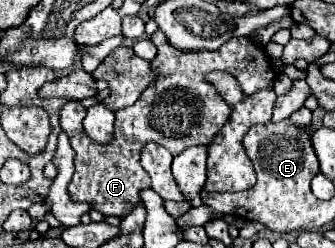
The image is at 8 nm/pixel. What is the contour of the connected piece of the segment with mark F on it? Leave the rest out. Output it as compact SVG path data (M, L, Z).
M157 29L151 35L157 47L157 57L151 61L153 71L157 71L157 81L153 87L145 89L143 95L125 109L115 113L115 137L109 143L89 141L83 129L85 107L79 101L71 101L61 107L61 129L69 135L71 147L75 151L75 173L67 187L71 201L89 203L95 211L103 215L125 217L141 203L141 191L149 189L149 175L139 163L141 147L149 141L161 143L173 155L193 145L209 145L219 129L231 115L231 107L221 99L217 89L205 81L209 71L231 73L245 95L253 95L261 89L273 87L275 71L261 45L255 45L247 37L235 37L223 43L217 51L183 51L169 45L167 37Z

